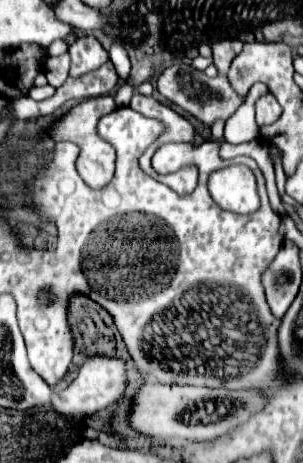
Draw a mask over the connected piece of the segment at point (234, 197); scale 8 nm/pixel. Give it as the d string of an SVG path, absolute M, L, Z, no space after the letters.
M229 166L223 170L217 170L209 176L209 192L211 198L229 212L235 214L251 214L259 210L259 202L251 200L249 196L245 196L245 192L241 192L237 186L239 182L251 182L253 180L253 172L245 170L245 166Z

